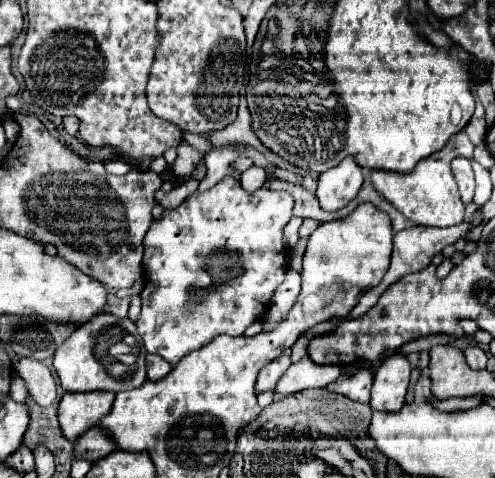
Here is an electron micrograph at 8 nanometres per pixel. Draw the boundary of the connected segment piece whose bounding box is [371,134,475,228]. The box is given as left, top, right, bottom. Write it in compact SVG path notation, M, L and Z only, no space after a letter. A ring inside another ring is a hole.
M455 134L451 140L431 156L423 158L413 172L399 174L399 172L387 172L387 170L371 170L371 182L375 190L389 200L407 220L421 224L421 226L437 226L447 228L463 222L463 210L465 204L461 202L461 196L457 192L455 178L451 174L451 160L457 156L473 158L475 144L469 140L467 134Z

